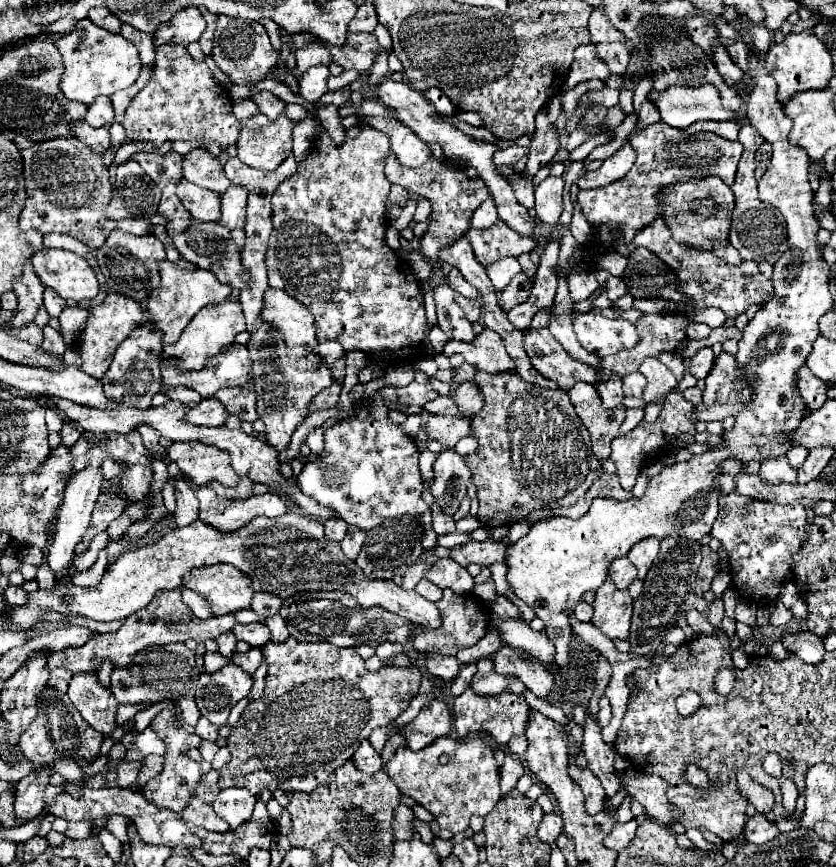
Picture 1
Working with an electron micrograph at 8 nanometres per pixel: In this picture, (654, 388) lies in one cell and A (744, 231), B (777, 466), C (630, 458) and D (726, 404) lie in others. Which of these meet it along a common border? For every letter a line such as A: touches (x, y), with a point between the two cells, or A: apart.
A: apart
B: apart
C: touches (669, 393)
D: apart

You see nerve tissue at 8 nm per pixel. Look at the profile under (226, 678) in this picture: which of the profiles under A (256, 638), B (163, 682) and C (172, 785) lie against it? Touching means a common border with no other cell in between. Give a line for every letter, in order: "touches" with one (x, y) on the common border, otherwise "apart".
A: apart
B: touches (195, 687)
C: apart

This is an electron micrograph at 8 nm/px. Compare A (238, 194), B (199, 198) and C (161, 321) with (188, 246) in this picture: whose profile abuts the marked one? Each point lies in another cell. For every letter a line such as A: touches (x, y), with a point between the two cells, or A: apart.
A: touches (224, 225)
B: touches (206, 221)
C: touches (209, 270)

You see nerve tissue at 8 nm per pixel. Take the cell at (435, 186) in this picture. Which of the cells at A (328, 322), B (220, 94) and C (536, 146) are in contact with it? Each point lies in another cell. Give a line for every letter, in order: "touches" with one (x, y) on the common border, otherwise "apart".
A: touches (384, 169)
B: apart
C: apart

